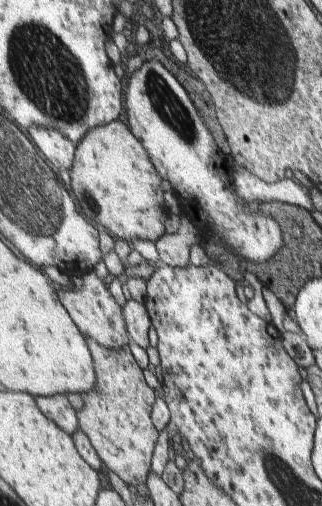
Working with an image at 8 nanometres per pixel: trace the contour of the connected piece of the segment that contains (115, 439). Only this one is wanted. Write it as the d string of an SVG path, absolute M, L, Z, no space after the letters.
M88 338L88 344L96 363L97 384L91 392L82 394L84 406L78 411L80 429L89 436L109 471L119 474L128 486L143 489L151 473L153 454L162 443L162 435L152 422L153 404L159 394L147 384L143 368L129 346L111 350L93 338Z

